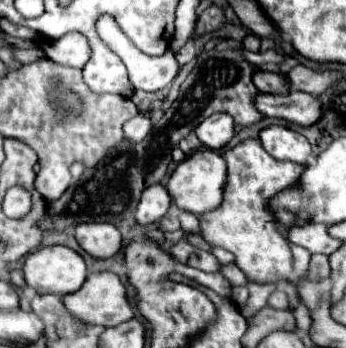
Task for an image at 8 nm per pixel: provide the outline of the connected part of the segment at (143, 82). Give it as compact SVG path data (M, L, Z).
M102 16L96 24L100 38L122 58L128 68L130 82L136 90L158 92L164 90L180 72L176 52L172 48L166 50L162 56L146 56L140 52L116 26L110 16Z

